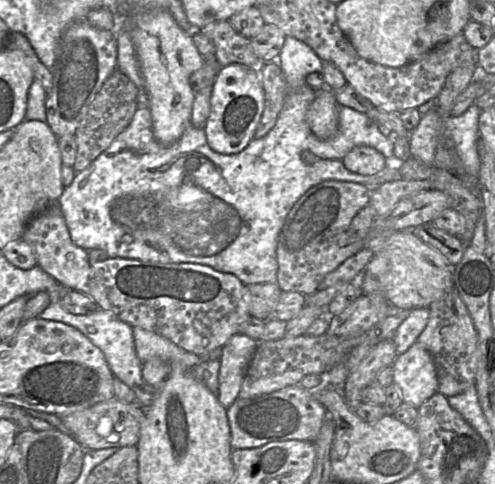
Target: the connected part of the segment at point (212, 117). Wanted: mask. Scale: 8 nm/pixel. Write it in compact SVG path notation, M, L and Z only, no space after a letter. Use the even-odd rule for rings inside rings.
M233 63L219 71L211 92L210 113L204 125L209 147L220 154L241 152L254 138L264 107L264 91L255 68Z

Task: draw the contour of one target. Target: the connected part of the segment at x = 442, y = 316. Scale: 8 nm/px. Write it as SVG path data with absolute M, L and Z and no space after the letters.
M455 287L431 303L428 308L427 325L416 342L432 356L438 379L438 392L446 397L454 396L462 393L471 384L475 384L478 360L476 329Z

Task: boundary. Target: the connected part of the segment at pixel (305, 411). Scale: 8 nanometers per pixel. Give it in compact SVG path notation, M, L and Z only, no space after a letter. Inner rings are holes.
M291 385L254 398L237 398L227 408L232 449L256 448L269 442L302 440L314 442L320 432L327 410L307 389Z

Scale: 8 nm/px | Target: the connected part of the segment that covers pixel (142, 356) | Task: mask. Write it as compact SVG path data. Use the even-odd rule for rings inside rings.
M132 327L132 330L136 354L142 364L148 360L158 358L168 363L180 364L186 368L192 368L204 361L220 359L222 348L204 355L196 355L180 348L155 332L140 327Z

